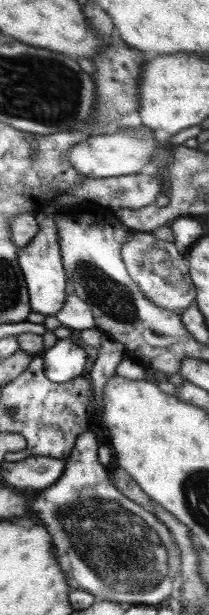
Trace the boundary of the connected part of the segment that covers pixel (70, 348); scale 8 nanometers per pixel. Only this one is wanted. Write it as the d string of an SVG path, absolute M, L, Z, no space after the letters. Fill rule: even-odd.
M70 337L59 339L39 355L43 361L43 374L52 382L64 383L82 375L86 354Z

